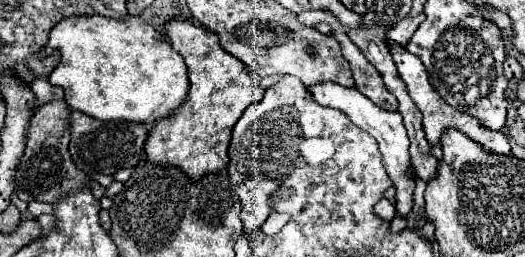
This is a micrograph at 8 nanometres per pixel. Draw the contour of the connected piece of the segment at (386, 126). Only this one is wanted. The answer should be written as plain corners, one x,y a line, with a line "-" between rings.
324,82
324,84
314,84
310,88
314,100
320,104
320,106
330,106
330,108
336,108
336,110
342,110
356,126
360,126
362,130
366,130
370,136
376,138
378,146
380,146
380,152
382,152
382,162
384,162
384,168
386,172
390,174
394,186
396,186
396,212
400,216
408,216
408,212
412,210
412,192
414,192
414,182
408,180
408,166
410,166
410,154
408,154
408,134
406,134
406,128
400,120
400,112
390,112
390,110
384,110
380,106
376,106
370,98
366,98
356,86
352,88
344,88
336,82

